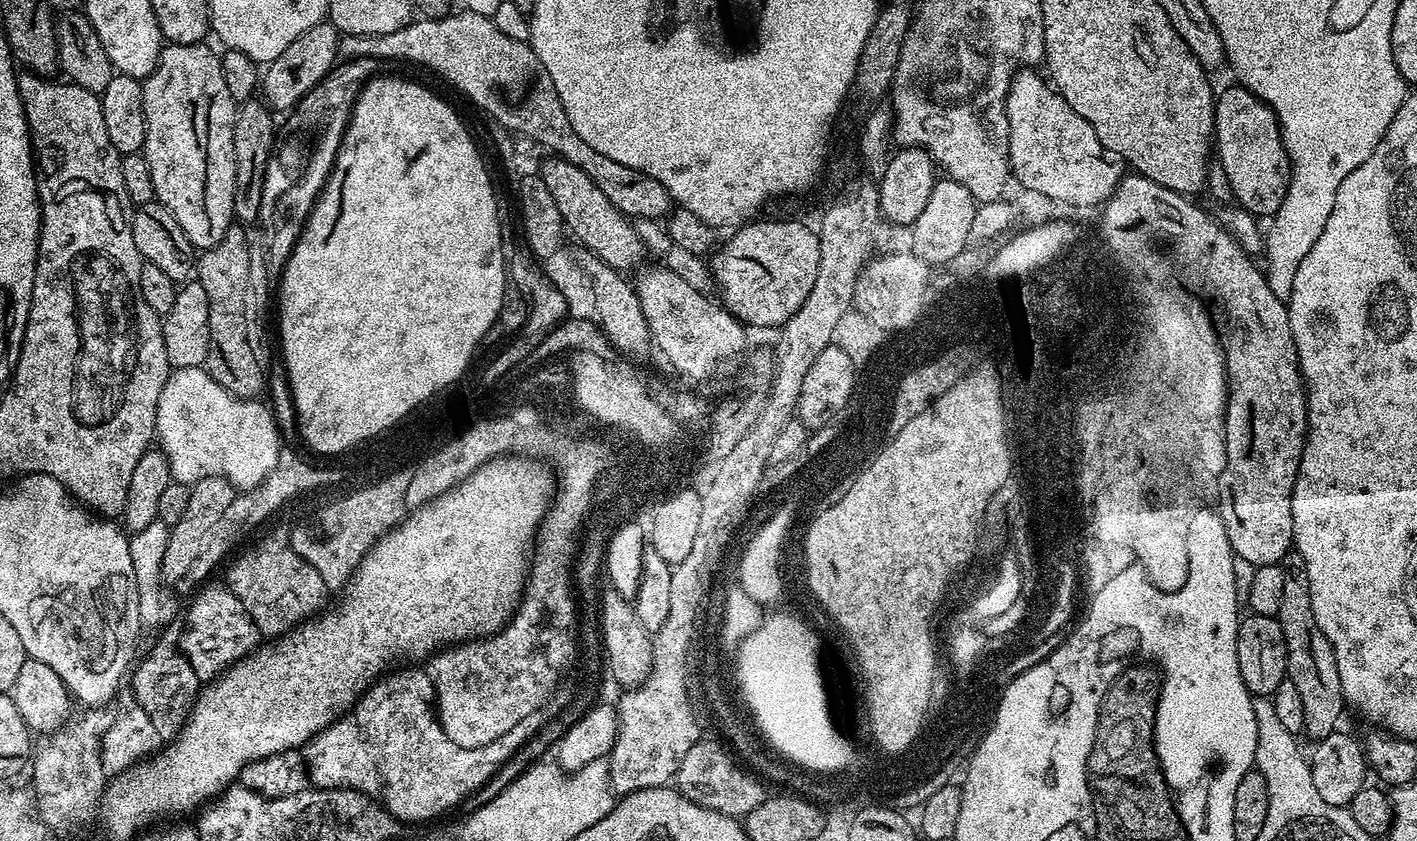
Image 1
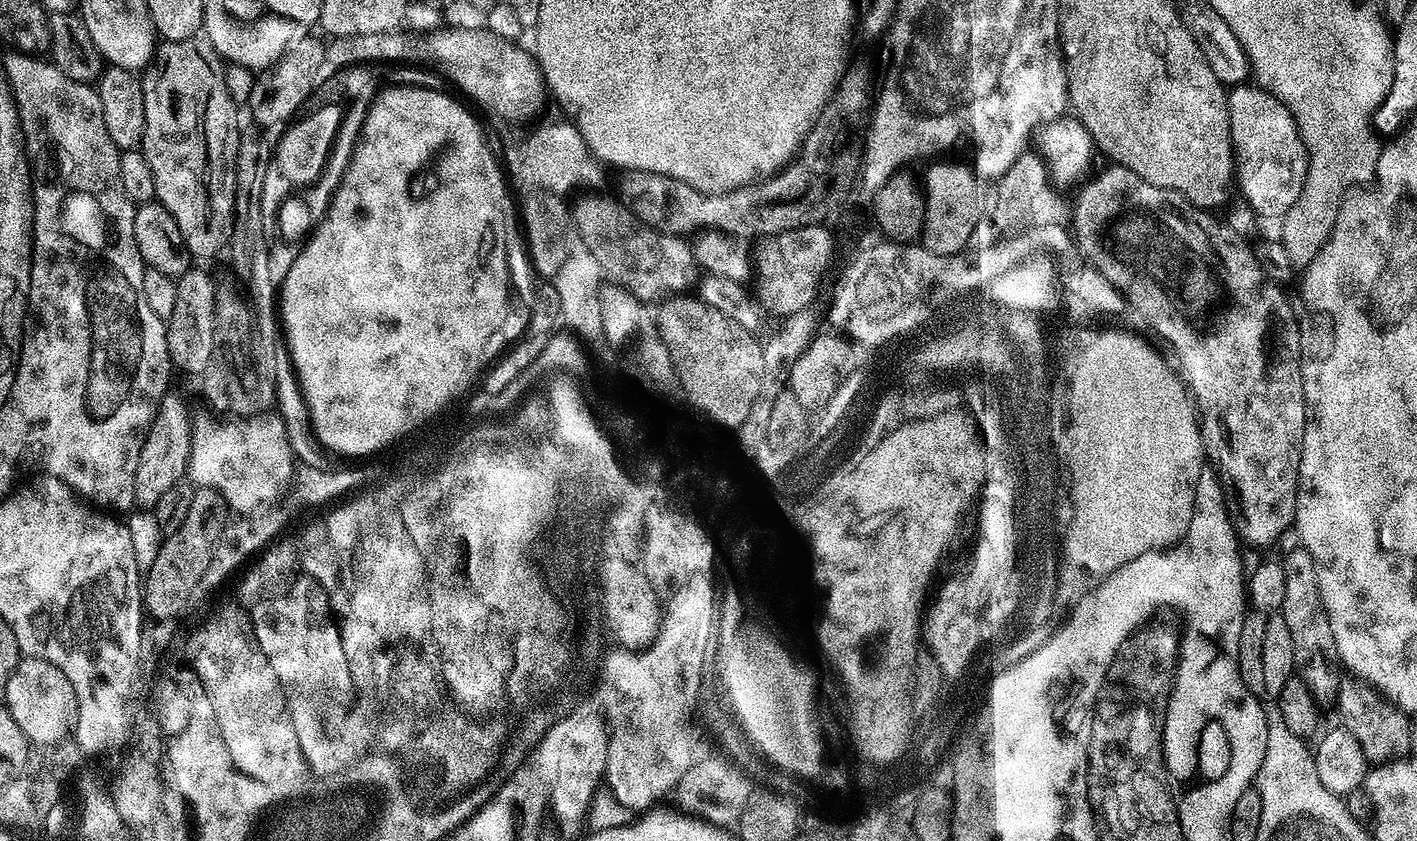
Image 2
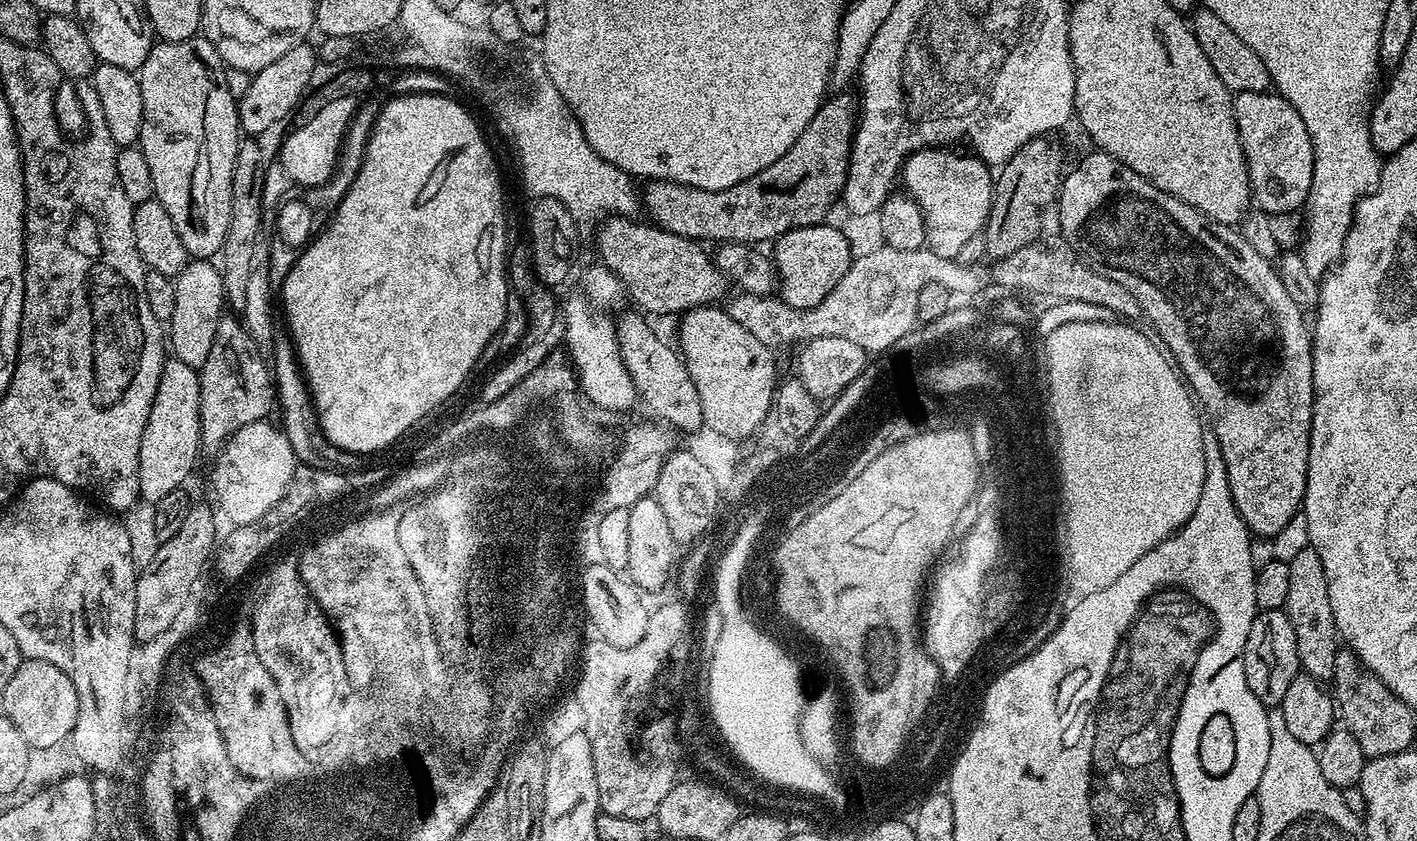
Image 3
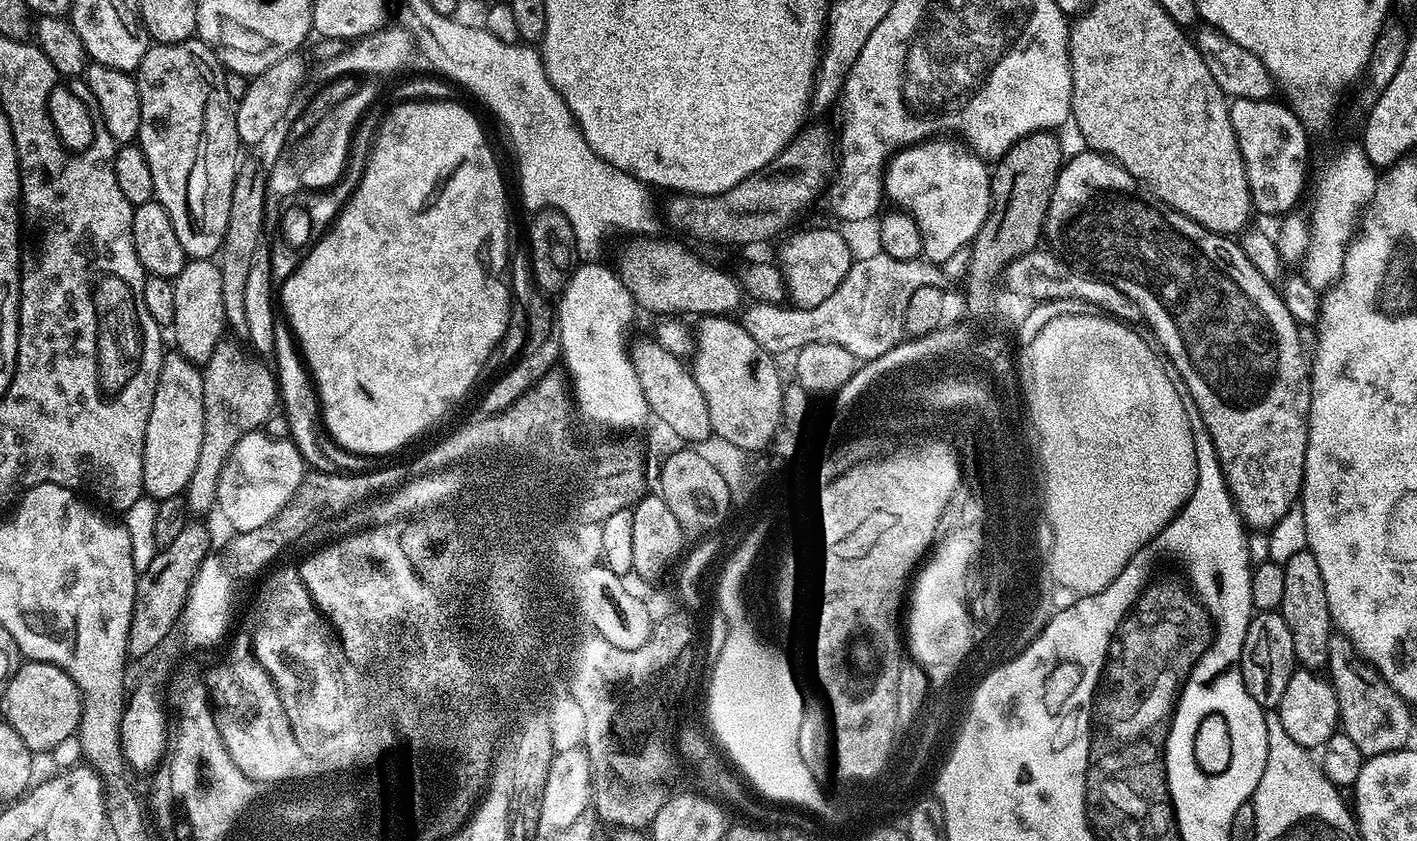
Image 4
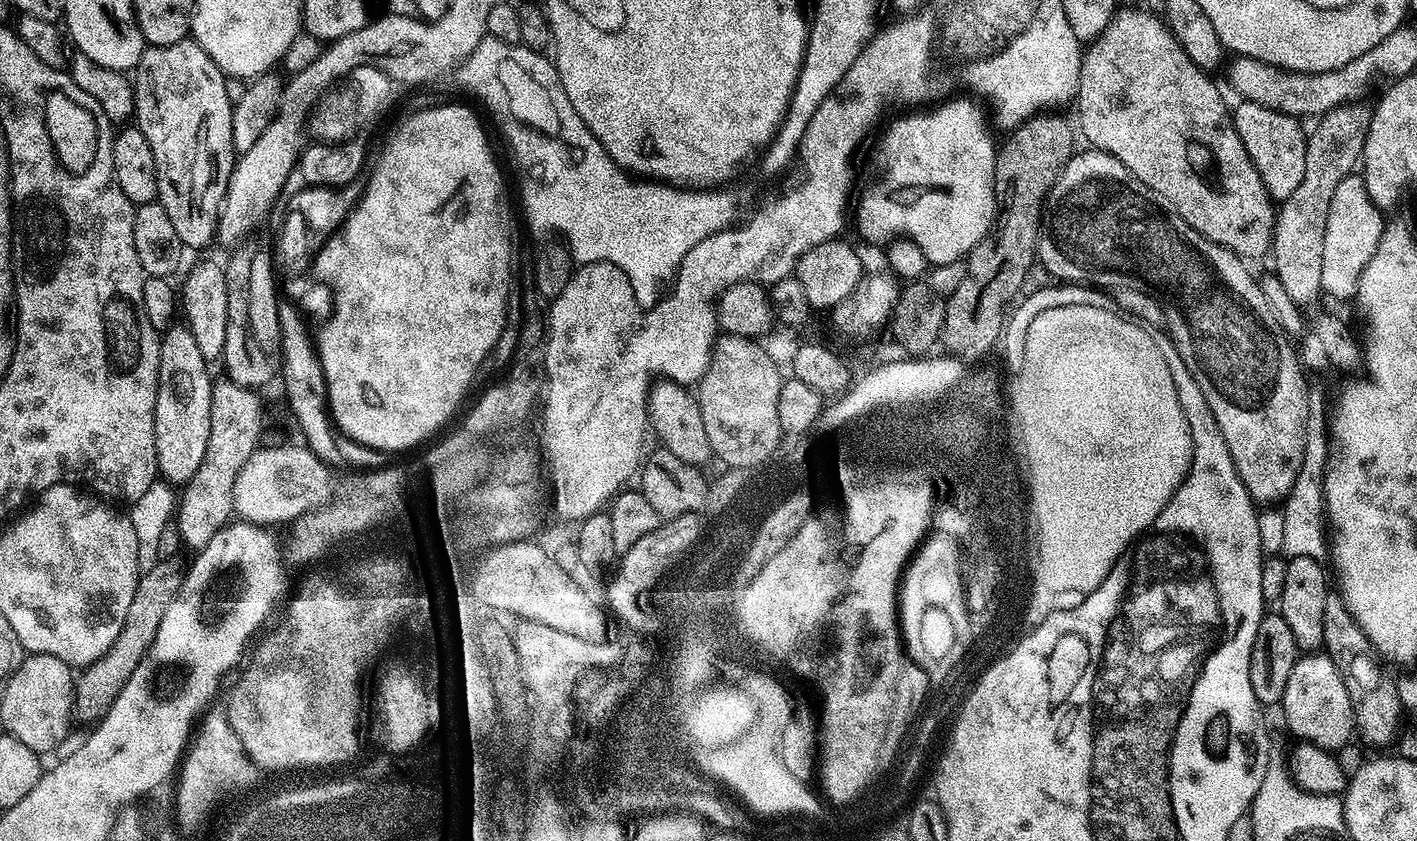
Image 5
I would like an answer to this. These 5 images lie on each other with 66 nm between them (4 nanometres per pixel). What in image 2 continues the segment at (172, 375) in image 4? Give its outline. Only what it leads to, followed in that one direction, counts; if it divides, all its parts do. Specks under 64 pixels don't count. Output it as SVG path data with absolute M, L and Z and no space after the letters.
M173 394L165 395L160 402L160 411L148 428L148 436L138 458L138 470L134 474L135 503L141 509L150 510L158 502L158 497L170 490L170 486L181 483L188 469L188 450L190 447L190 428L184 425L184 404Z

